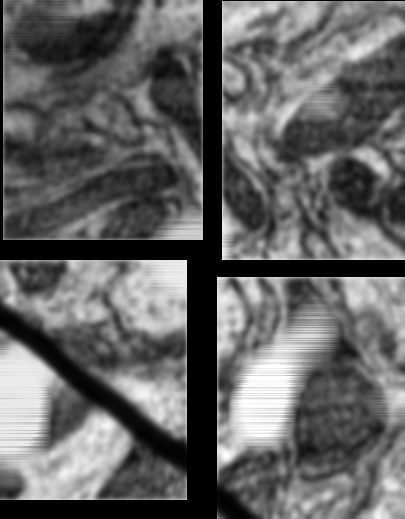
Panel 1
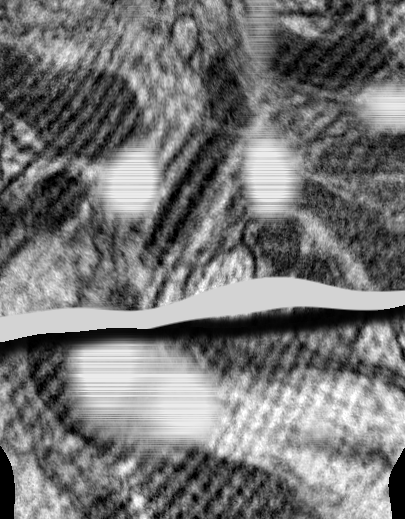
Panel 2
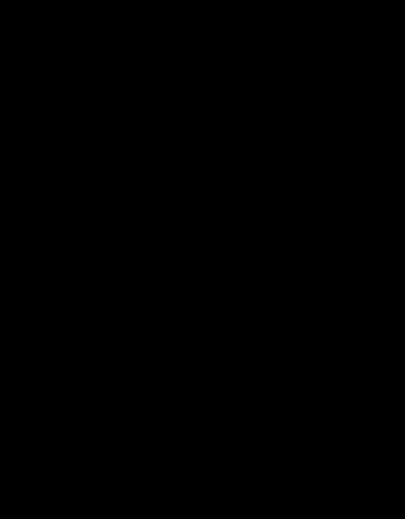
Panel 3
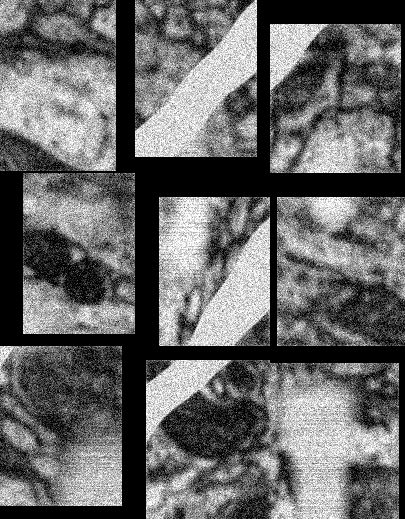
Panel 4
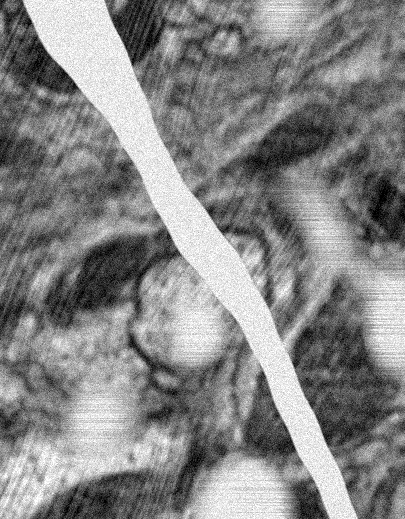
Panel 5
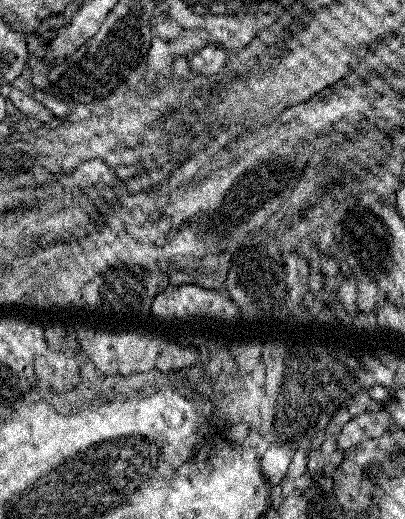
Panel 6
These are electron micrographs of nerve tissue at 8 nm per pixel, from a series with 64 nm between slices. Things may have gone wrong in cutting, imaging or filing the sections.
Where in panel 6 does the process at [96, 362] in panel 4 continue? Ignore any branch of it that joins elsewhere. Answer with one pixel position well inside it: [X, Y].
[312, 360]

